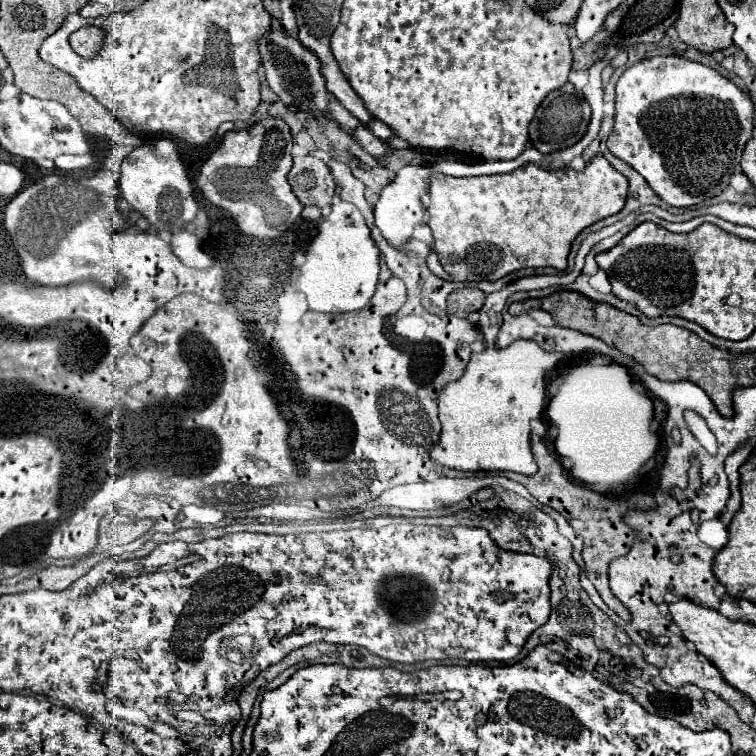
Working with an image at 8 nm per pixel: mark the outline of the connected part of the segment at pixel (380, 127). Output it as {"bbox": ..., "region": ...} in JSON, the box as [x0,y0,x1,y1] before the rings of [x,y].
{"bbox":[366,121,396,141],"region":[[[382,121],[368,123],[366,127],[368,127],[368,129],[374,129],[374,131],[378,133],[378,137],[380,137],[380,139],[384,139],[384,141],[386,141],[386,139],[392,139],[392,137],[396,137],[396,133],[394,133],[392,129],[388,129],[388,125],[386,125],[386,123],[382,123]]]}

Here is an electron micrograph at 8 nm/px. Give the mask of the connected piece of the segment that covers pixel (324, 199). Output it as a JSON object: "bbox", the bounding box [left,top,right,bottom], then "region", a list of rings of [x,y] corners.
{"bbox":[288,155,334,207],"region":[[[304,155],[294,157],[294,165],[288,173],[288,183],[302,205],[328,207],[334,197],[334,181],[324,161]]]}

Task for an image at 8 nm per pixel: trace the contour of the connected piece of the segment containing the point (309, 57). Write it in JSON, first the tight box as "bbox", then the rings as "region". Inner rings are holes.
{"bbox":[258,29,334,117],"region":[[[270,29],[258,41],[258,51],[262,67],[266,71],[268,87],[278,95],[278,99],[290,111],[306,111],[312,117],[328,117],[328,105],[334,101],[334,95],[326,89],[326,79],[320,71],[320,59],[316,53],[306,49],[296,37],[280,29]]]}

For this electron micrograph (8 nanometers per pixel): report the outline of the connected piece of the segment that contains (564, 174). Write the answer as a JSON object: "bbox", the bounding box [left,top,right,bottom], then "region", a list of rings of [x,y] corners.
{"bbox":[428,155,628,281],"region":[[[596,155],[582,173],[574,169],[546,171],[538,165],[522,165],[504,175],[488,177],[448,177],[432,173],[430,177],[430,207],[428,225],[434,233],[434,247],[428,267],[444,281],[498,281],[504,275],[524,267],[554,267],[564,271],[568,267],[568,253],[572,241],[596,221],[622,211],[626,203],[628,181],[622,173]]]}

